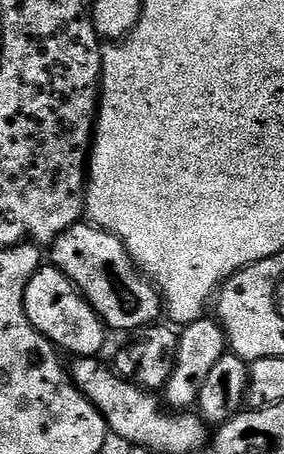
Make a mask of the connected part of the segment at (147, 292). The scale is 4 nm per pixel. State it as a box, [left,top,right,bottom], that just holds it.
[50,221,162,333]

